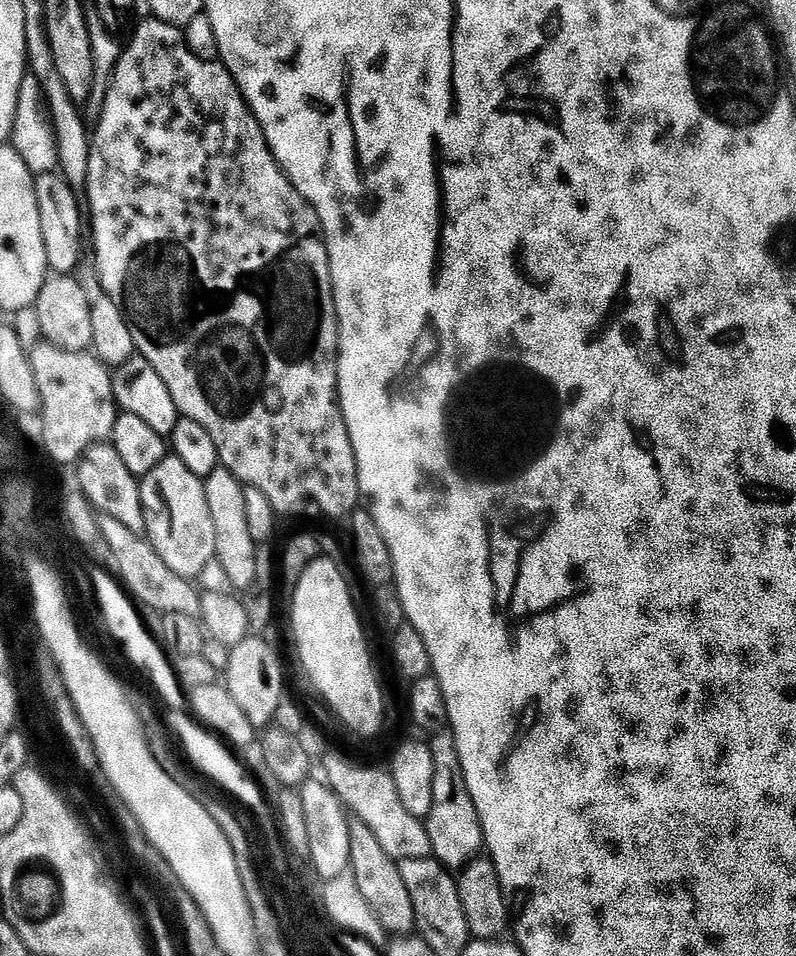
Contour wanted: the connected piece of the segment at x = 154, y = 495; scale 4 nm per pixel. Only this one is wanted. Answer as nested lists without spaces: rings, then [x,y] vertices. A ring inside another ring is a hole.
[[[175,454],[165,455],[154,470],[150,470],[140,480],[140,493],[144,507],[144,527],[146,539],[152,548],[174,570],[174,574],[185,578],[199,577],[204,569],[213,563],[216,554],[216,531],[214,518],[210,514],[210,502],[206,498],[204,480],[196,476]]]

